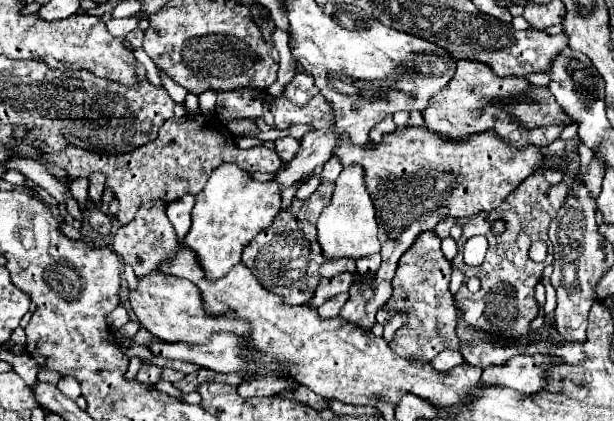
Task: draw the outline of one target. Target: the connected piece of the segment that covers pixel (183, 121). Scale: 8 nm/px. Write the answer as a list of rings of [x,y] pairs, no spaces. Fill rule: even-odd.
[[[188,114],[172,116],[160,128],[156,140],[124,156],[104,156],[68,146],[60,154],[46,154],[46,160],[64,168],[72,178],[88,178],[92,172],[106,174],[106,186],[112,188],[120,202],[118,220],[120,224],[128,224],[142,202],[174,202],[184,194],[198,194],[204,188],[210,172],[222,162],[236,162],[246,172],[276,172],[280,168],[280,158],[274,150],[268,150],[266,146],[238,150],[232,142],[234,140],[226,124],[216,122],[214,116]]]

